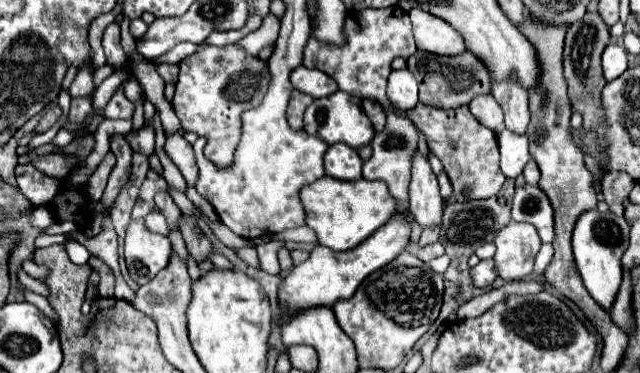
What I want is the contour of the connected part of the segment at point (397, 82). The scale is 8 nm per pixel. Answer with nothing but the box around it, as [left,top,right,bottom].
[388,69,418,113]

